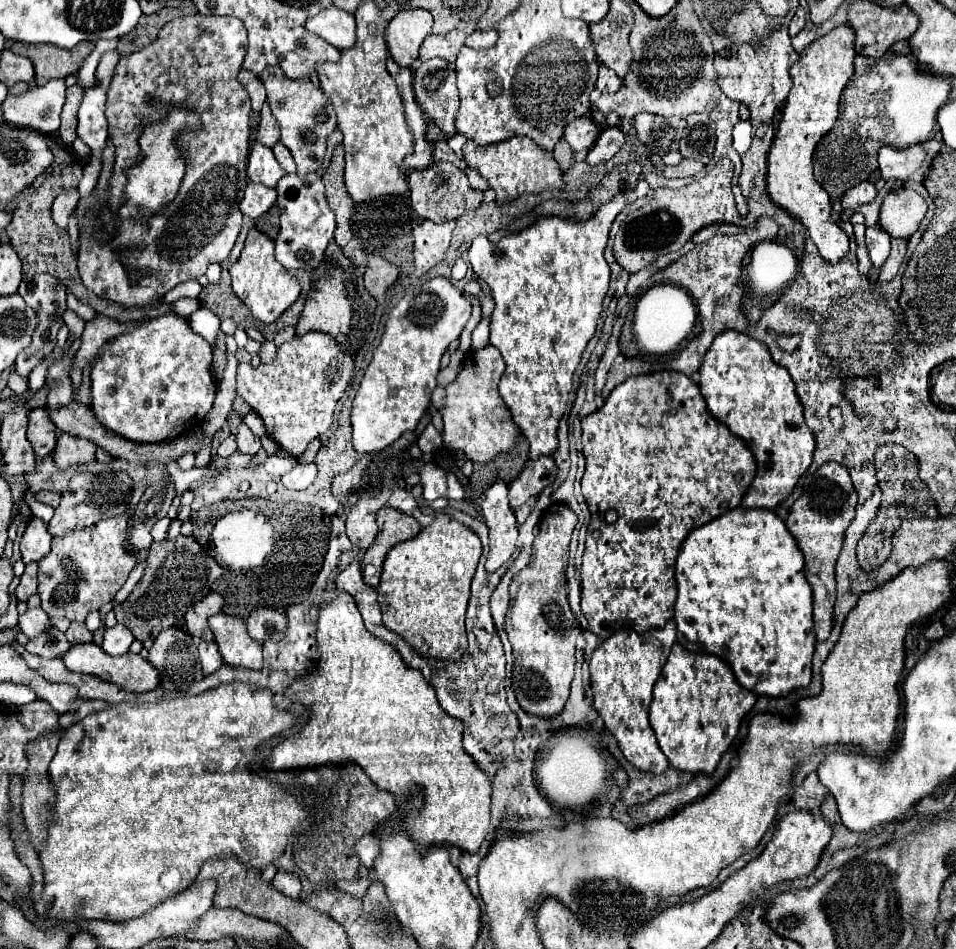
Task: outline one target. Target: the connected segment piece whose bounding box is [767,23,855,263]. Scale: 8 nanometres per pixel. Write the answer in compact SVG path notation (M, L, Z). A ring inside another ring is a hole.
M847 23L831 29L827 35L807 45L801 59L791 67L793 87L787 97L779 131L769 151L767 167L767 191L771 195L771 201L785 209L791 217L797 217L809 229L821 257L829 263L837 263L847 255L849 239L845 231L831 221L831 199L827 191L815 181L811 159L815 145L839 117L839 97L849 77L853 75L853 59L855 31Z

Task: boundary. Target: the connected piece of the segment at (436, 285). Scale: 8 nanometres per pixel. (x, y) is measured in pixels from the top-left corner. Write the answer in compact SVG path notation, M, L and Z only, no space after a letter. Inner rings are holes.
M445 277L429 279L393 307L385 323L383 339L373 351L373 359L365 369L353 399L353 445L359 453L381 451L399 439L401 433L417 427L431 403L439 361L449 343L461 335L469 317L471 299L463 297L463 293Z

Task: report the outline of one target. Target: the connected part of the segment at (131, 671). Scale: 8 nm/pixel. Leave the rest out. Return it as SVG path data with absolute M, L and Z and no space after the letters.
M83 643L83 645L73 645L65 655L63 655L63 663L69 671L73 673L89 673L89 675L97 675L103 681L115 683L119 687L123 687L125 691L131 693L147 693L153 691L159 685L159 671L141 655L133 655L133 653L125 653L121 657L111 657L109 653L105 653L99 645L95 643Z

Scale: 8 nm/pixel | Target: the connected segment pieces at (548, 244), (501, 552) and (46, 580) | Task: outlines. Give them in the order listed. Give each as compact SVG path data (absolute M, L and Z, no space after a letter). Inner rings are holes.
M617 193L587 221L569 221L547 217L523 229L517 235L507 235L499 243L489 243L479 235L469 247L469 261L477 277L481 277L495 295L495 311L491 315L491 345L497 347L505 359L505 373L499 383L499 393L509 407L513 421L529 441L529 459L539 455L553 455L557 449L557 425L563 417L567 397L573 383L573 373L581 355L595 335L603 297L609 289L609 263L603 257L609 229L615 217L629 203L629 193Z
M499 479L485 491L481 511L489 527L489 541L491 541L485 569L493 573L503 563L509 561L509 557L515 551L515 541L517 541L517 521L507 499L505 481Z
M129 513L99 521L65 537L53 537L51 553L39 561L41 607L49 617L67 617L83 623L85 617L111 603L137 563L137 553L129 547Z

